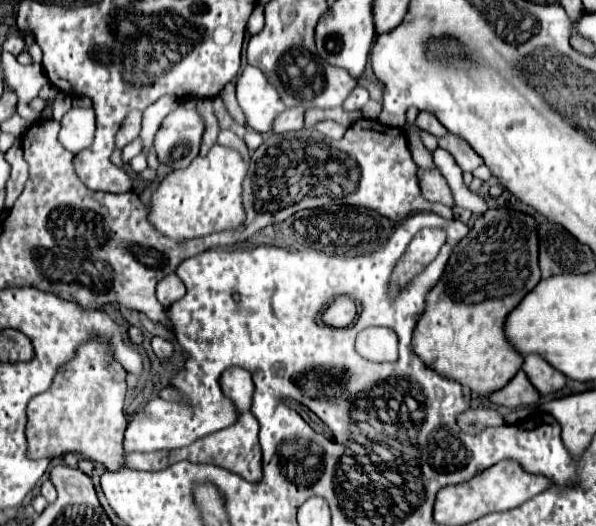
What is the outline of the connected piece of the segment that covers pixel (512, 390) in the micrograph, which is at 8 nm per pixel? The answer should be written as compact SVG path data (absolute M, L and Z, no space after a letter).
M517 371L517 375L499 391L493 391L489 395L489 401L495 405L505 407L519 407L519 405L531 405L539 399L539 391L531 385L527 375L523 371Z

